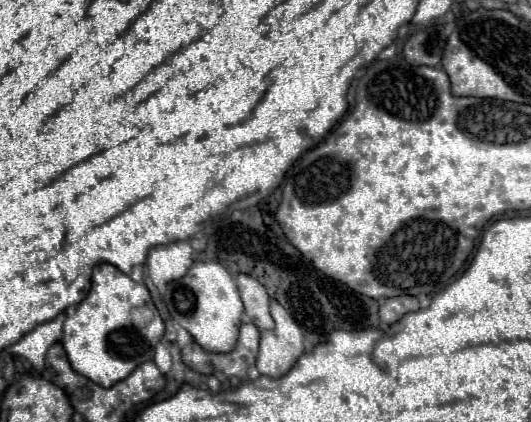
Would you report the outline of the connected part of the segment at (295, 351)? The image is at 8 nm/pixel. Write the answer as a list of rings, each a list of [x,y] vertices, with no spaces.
[[[273,298],[271,316],[275,320],[275,328],[261,332],[257,370],[265,376],[281,376],[281,370],[289,370],[291,364],[309,350],[303,346],[301,328],[295,324],[291,313]]]

